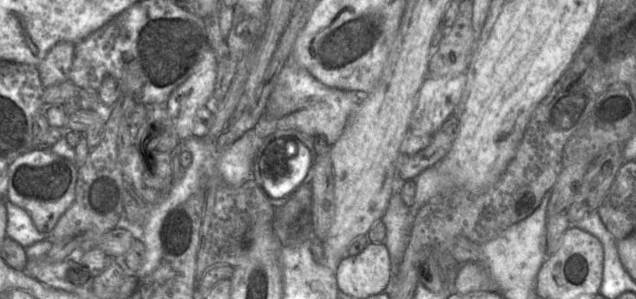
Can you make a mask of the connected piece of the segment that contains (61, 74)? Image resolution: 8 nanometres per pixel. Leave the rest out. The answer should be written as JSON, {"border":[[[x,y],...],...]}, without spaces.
{"border":[[[69,41],[55,44],[37,65],[41,83],[45,88],[69,81],[74,46],[75,43]]]}

